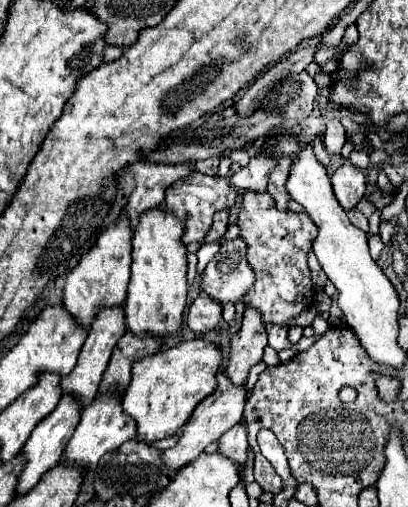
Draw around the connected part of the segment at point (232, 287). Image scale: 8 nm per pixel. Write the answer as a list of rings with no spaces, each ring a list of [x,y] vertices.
[[[241,237],[225,241],[205,267],[201,289],[219,303],[235,303],[255,283],[255,271],[247,261],[247,245]]]

